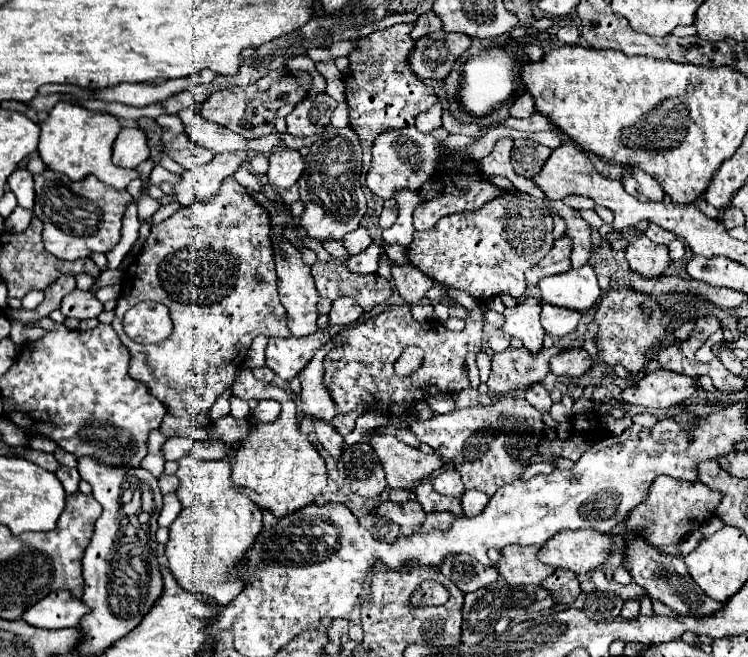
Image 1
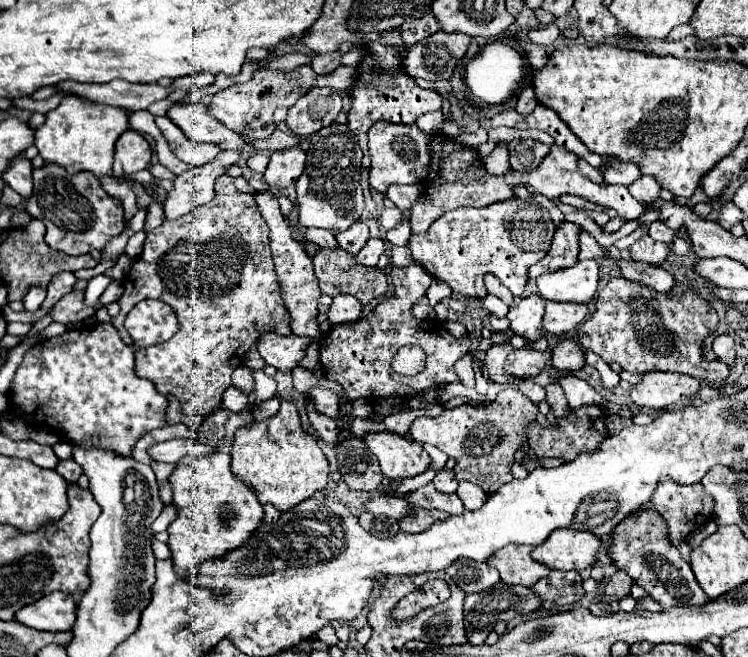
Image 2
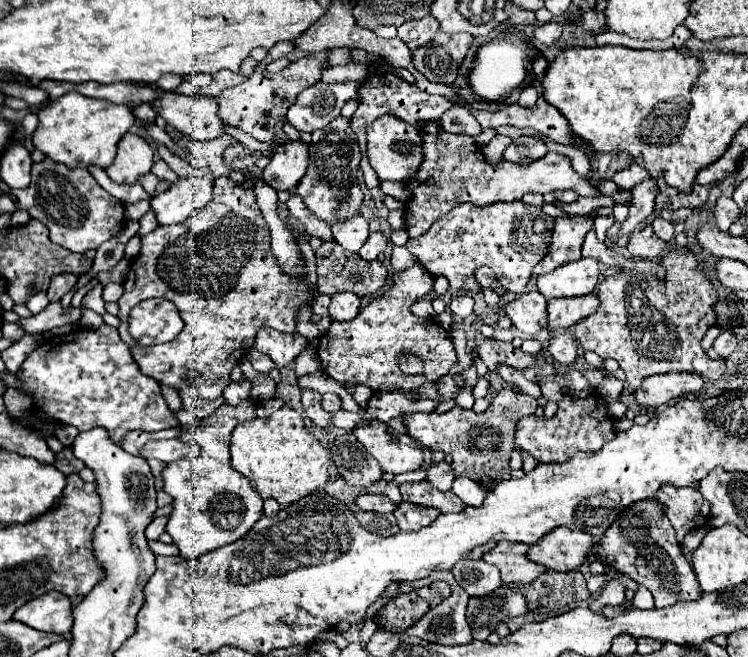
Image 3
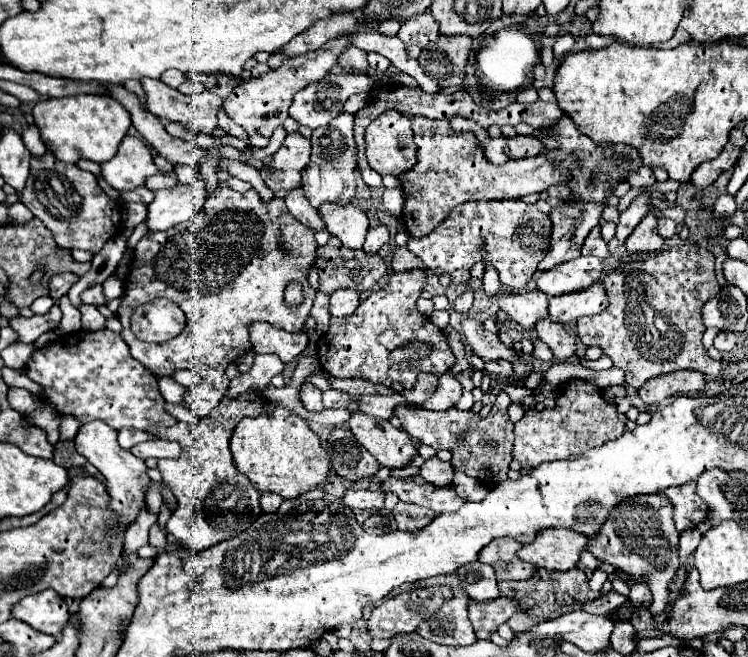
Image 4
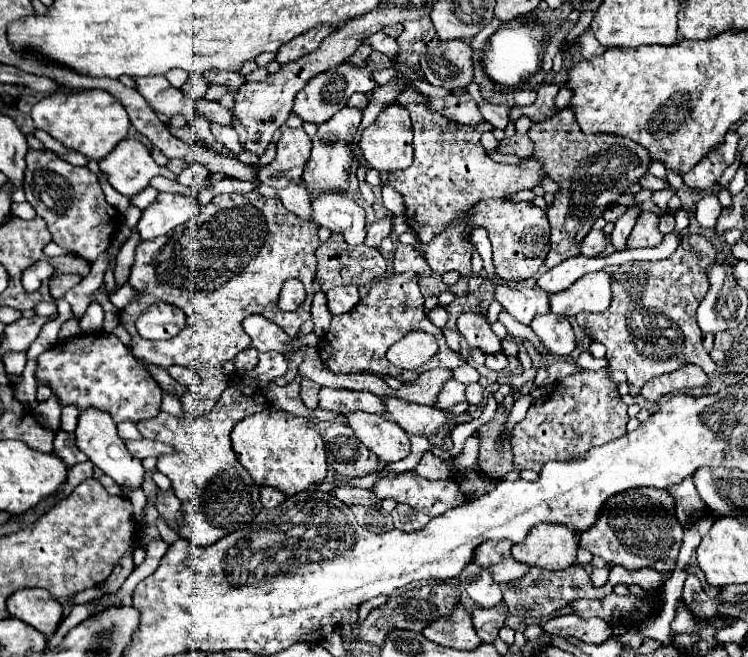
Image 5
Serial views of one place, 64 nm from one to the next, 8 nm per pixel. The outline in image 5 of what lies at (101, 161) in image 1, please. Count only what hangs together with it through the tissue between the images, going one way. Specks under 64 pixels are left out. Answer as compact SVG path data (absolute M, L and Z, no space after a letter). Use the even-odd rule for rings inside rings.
M88 88L88 90L74 90L74 92L54 92L52 96L42 98L32 108L32 120L36 128L46 130L52 138L60 140L64 146L82 152L86 158L102 160L120 142L126 138L130 120L124 106L106 90Z

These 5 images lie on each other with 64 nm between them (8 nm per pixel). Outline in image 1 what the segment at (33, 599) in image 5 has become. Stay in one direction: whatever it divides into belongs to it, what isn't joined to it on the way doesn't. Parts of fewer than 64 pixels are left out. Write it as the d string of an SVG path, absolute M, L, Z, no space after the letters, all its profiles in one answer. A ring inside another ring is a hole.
M56 590L24 610L22 620L34 628L62 630L78 626L82 614L86 614L86 606L80 598L76 598L72 592Z

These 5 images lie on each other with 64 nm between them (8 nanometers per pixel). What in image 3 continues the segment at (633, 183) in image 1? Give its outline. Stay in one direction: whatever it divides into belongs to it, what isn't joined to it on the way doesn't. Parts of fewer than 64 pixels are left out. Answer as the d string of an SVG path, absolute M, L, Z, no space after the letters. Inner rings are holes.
M644 180L642 184L632 188L632 206L630 206L630 214L628 218L622 222L618 238L628 236L640 222L644 222L652 210L654 210L654 198L658 196L658 188L656 188L656 180Z

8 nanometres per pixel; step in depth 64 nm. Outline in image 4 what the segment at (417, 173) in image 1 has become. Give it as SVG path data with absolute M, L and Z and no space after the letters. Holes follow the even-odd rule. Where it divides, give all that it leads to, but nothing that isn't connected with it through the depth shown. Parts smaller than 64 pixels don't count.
M394 108L386 110L376 120L372 120L364 134L366 158L368 158L370 168L374 168L378 174L392 174L392 176L398 176L400 172L410 170L410 166L414 166L416 162L416 146L414 146L412 136L414 134L410 128L410 118Z

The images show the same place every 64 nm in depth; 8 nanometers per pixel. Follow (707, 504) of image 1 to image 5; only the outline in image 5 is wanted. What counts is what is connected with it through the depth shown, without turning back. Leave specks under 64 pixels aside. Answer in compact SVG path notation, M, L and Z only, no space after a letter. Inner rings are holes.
M684 478L678 486L670 486L668 490L676 500L676 512L682 524L692 524L706 514L706 504L700 500L692 478Z

